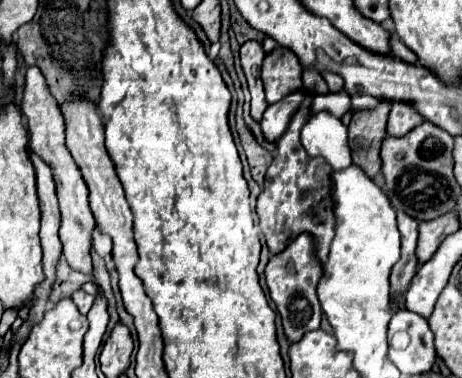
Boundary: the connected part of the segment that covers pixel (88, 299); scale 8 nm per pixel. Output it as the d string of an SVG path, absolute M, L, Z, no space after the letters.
M77 290L77 292L71 296L71 300L77 304L77 308L79 308L81 314L87 314L87 312L91 310L91 304L93 304L93 296L91 296L91 294L85 294L83 290Z

